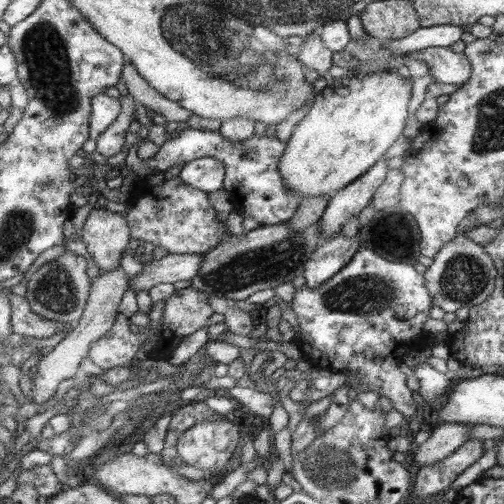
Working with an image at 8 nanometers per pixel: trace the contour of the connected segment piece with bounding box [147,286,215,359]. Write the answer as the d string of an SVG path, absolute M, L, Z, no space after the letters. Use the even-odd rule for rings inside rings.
M192 286L175 290L172 296L165 301L162 318L157 322L160 329L155 334L156 344L148 352L148 357L168 359L169 354L178 345L184 344L189 334L210 326L210 316L215 309L207 300L207 296ZM163 330L170 330L175 337L164 340Z

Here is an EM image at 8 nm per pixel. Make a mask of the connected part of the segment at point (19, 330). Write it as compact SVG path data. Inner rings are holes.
M12 294L11 324L14 334L22 337L50 338L66 328L66 323L46 319L32 311L30 302L22 296Z

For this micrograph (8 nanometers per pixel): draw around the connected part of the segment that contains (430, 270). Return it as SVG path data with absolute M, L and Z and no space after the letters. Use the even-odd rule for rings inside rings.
M458 233L439 250L432 264L424 272L427 277L427 290L435 305L445 312L456 312L458 308L470 308L486 301L494 291L498 270L483 246Z

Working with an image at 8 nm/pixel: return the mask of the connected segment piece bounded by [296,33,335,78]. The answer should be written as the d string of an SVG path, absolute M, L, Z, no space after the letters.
M319 33L309 35L309 39L297 50L296 56L304 67L316 70L320 78L329 78L327 73L335 64L334 54L323 44Z

